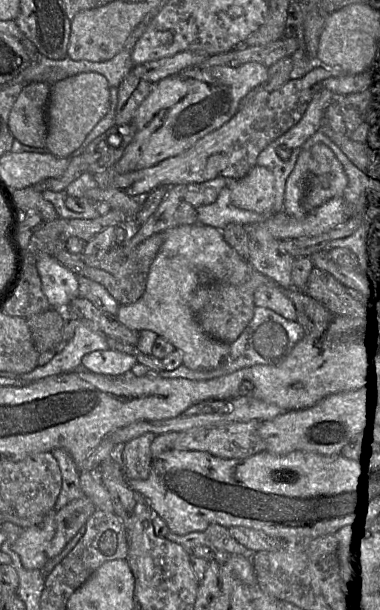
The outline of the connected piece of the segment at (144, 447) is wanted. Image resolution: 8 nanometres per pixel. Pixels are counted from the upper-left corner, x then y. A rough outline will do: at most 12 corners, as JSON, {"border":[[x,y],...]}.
{"border":[[144,433],[125,444],[123,469],[128,480],[146,479],[157,435]]}

